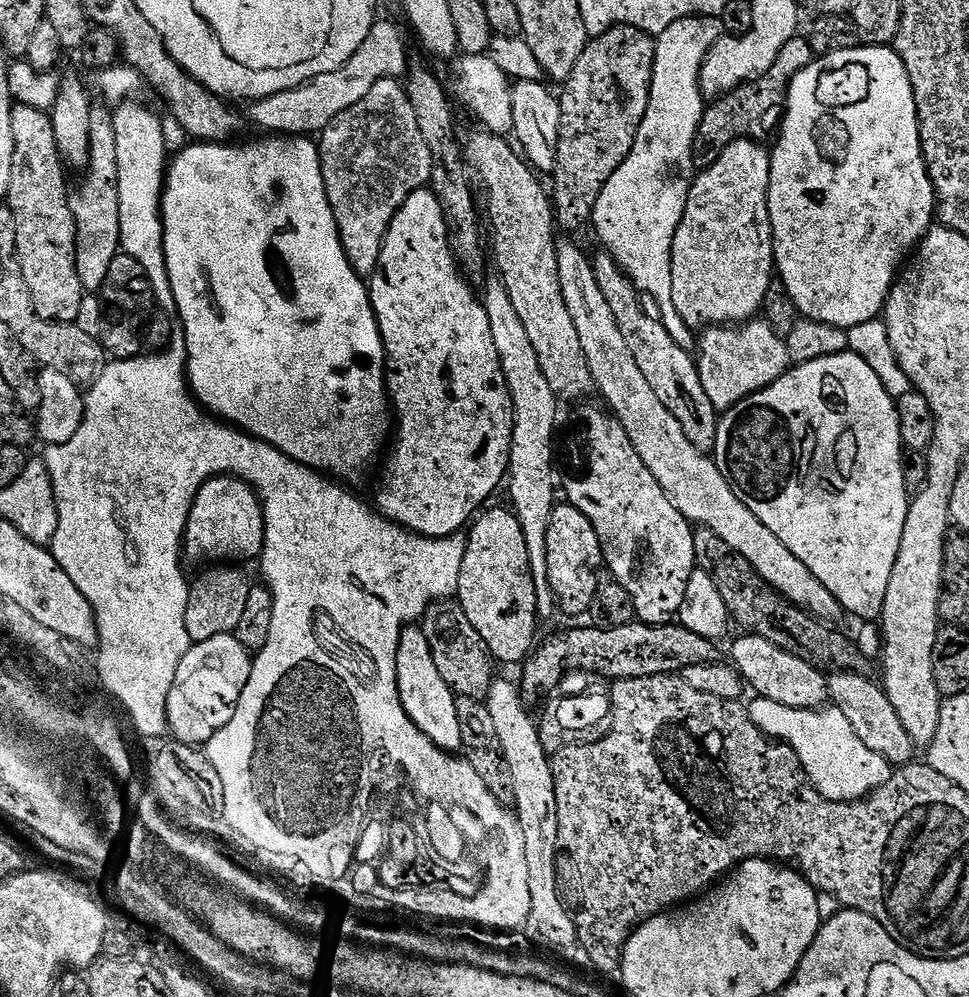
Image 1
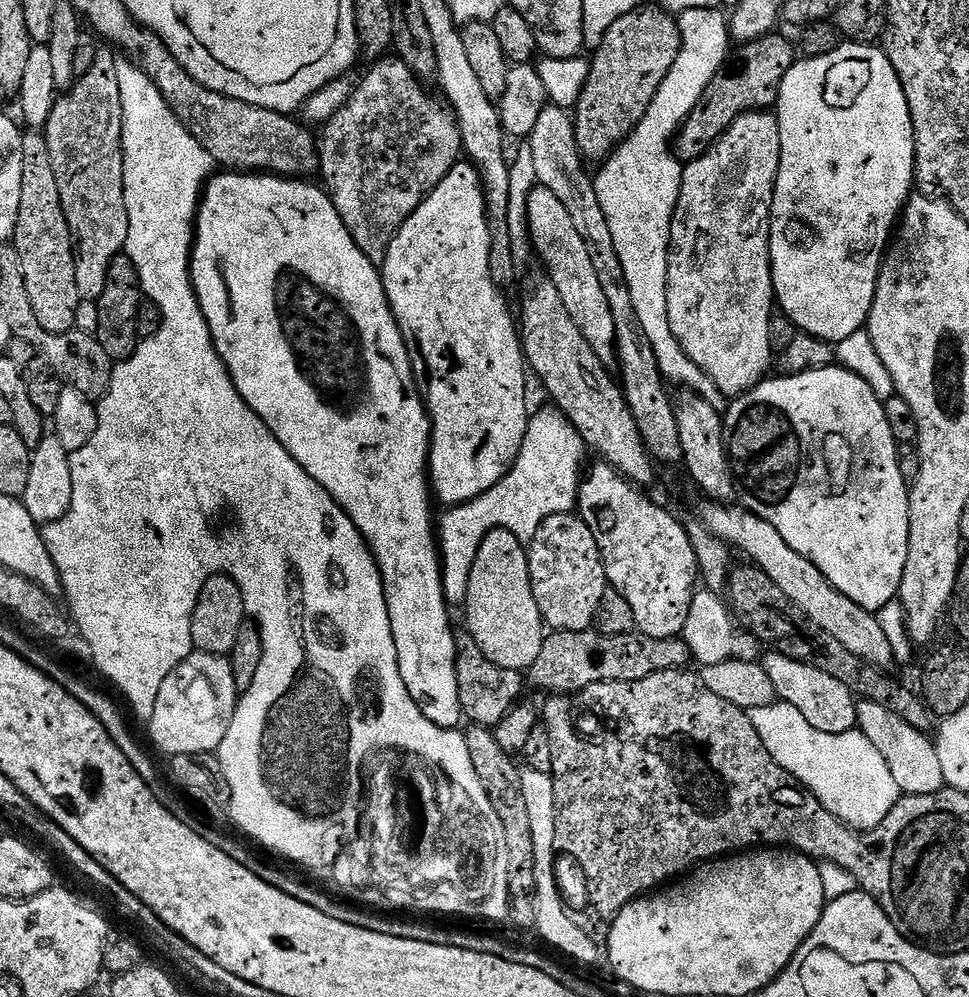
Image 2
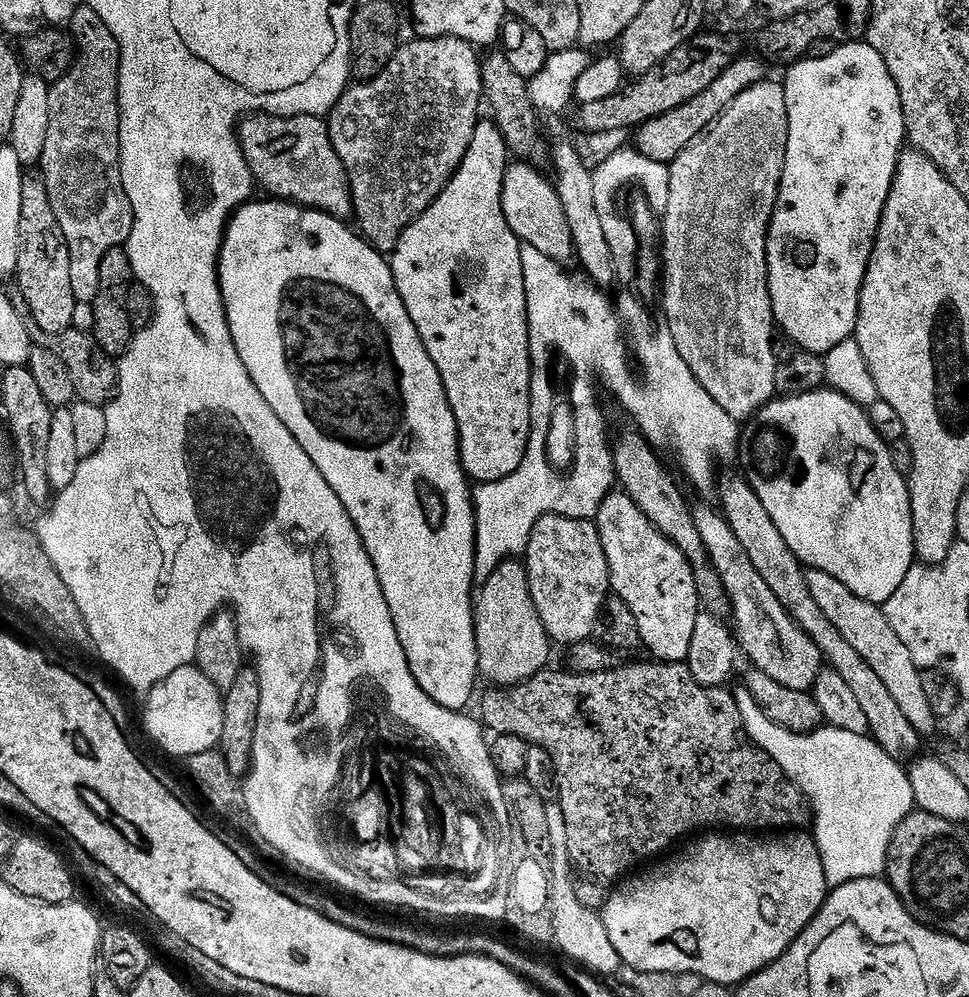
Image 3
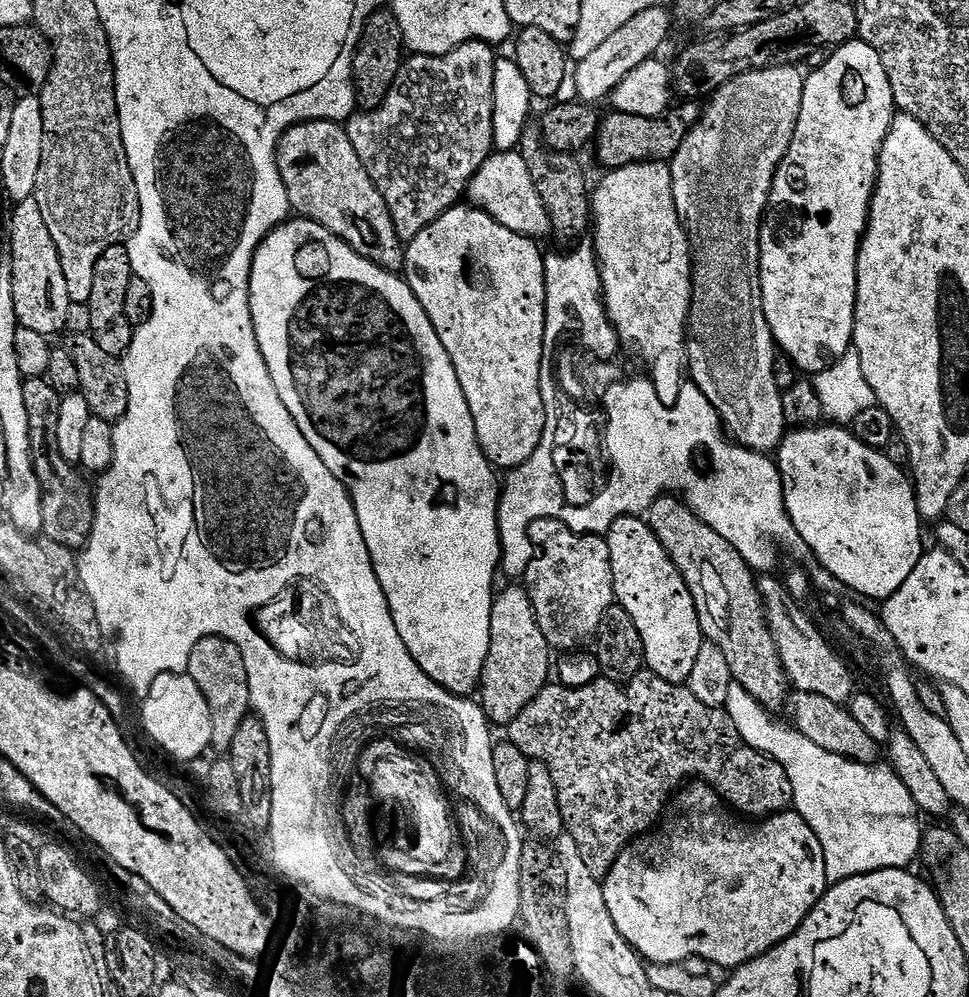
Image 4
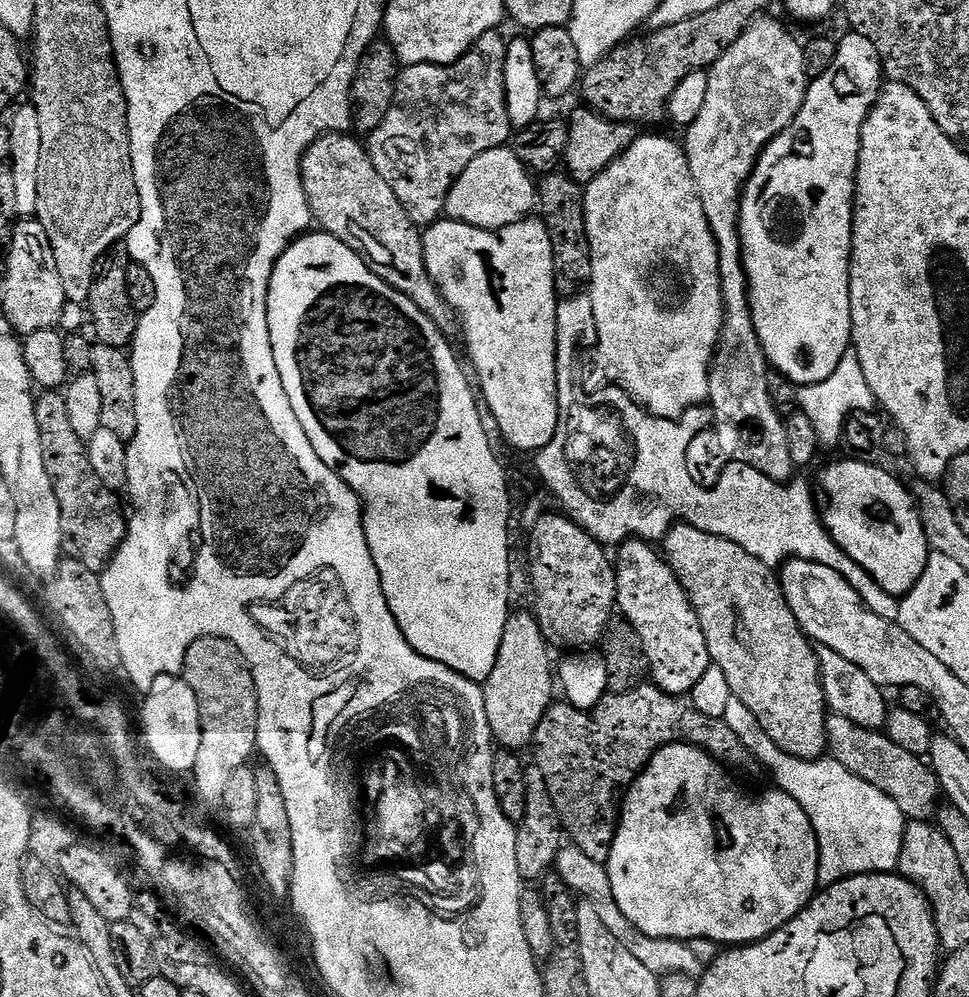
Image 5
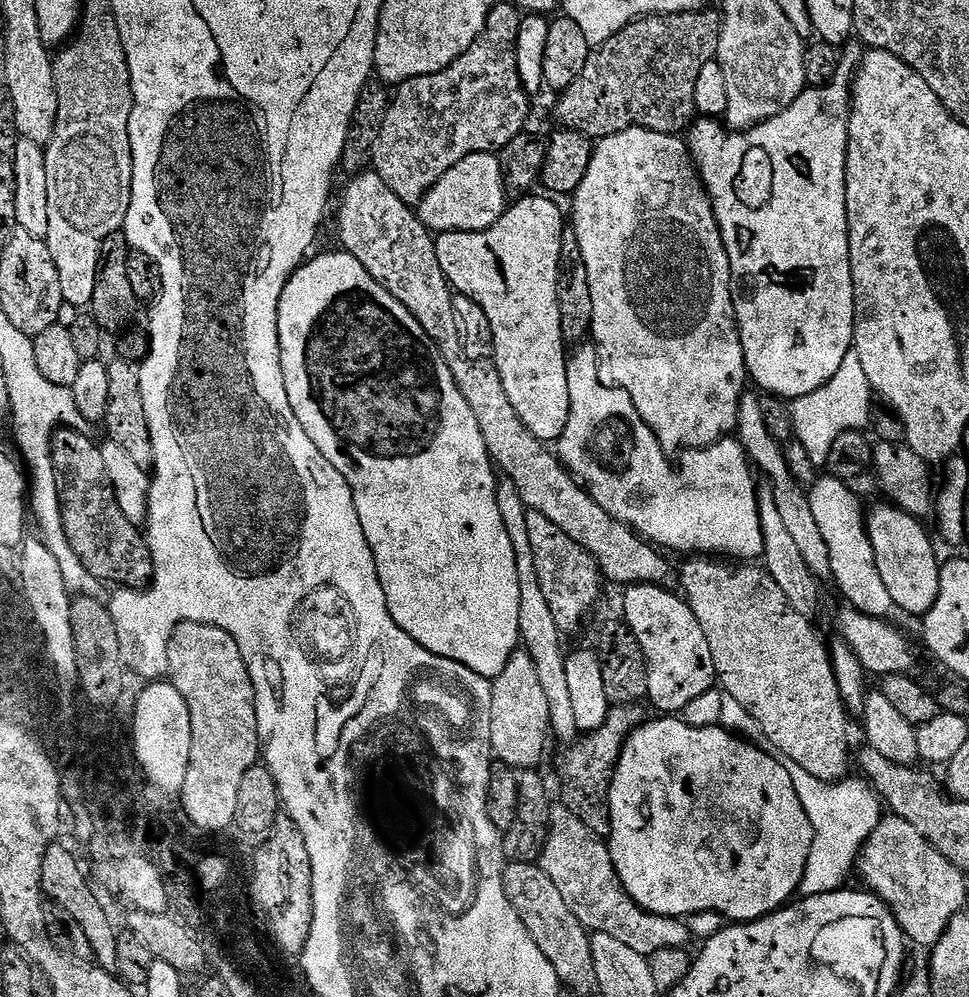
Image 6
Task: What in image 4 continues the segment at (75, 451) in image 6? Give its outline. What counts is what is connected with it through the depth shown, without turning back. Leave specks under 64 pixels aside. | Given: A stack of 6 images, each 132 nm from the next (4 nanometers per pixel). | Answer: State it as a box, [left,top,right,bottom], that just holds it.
[23,377,95,551]

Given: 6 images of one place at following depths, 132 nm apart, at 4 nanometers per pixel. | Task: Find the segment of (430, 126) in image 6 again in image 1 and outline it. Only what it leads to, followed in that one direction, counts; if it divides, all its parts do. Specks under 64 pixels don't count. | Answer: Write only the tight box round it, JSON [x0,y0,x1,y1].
[318,79,431,277]

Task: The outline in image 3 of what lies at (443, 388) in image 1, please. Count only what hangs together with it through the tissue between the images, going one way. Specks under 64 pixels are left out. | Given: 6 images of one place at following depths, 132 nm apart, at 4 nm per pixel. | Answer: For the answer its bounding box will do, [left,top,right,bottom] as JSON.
[390,119,532,485]

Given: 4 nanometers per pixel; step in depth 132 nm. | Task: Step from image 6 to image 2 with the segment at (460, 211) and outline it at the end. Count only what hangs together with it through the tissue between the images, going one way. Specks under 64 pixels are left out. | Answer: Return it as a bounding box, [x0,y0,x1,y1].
[527,186,617,370]

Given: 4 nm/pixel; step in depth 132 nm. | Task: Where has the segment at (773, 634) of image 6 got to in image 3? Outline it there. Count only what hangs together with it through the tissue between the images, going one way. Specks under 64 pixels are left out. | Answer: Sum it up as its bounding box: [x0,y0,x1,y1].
[613,431,728,614]

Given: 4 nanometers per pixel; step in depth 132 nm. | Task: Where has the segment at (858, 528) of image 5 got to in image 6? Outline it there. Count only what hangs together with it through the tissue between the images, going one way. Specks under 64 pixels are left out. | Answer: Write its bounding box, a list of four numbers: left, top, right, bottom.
[866,502,941,618]

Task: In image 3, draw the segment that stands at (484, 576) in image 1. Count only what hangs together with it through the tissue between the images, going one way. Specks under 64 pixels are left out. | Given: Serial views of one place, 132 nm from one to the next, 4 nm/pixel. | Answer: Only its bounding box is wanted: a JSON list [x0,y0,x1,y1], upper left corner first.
[474,559,554,688]

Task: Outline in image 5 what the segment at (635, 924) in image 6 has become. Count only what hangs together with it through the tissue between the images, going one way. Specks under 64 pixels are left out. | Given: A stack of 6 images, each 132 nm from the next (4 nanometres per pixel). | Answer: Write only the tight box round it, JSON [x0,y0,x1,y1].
[554,846,706,978]

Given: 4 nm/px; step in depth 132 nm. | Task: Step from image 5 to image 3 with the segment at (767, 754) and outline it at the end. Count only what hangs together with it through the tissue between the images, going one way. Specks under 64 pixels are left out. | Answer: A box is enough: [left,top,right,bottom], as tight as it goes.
[736,688,917,889]

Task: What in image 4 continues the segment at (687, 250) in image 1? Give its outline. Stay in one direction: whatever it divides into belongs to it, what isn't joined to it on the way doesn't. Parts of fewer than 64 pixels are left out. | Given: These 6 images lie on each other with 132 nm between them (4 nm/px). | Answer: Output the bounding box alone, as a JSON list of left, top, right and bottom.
[670,66,805,454]

